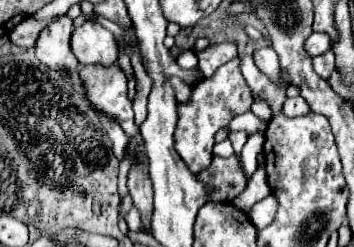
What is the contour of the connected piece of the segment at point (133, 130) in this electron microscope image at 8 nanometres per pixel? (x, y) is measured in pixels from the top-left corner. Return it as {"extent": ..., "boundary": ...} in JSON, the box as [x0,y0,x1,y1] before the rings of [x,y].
{"extent":[81,62,139,136],"boundary":[[[117,62],[111,66],[81,66],[81,78],[85,78],[85,86],[89,86],[89,102],[121,120],[121,126],[129,136],[137,136],[139,126],[133,120],[127,96],[127,76],[121,66]]]}

